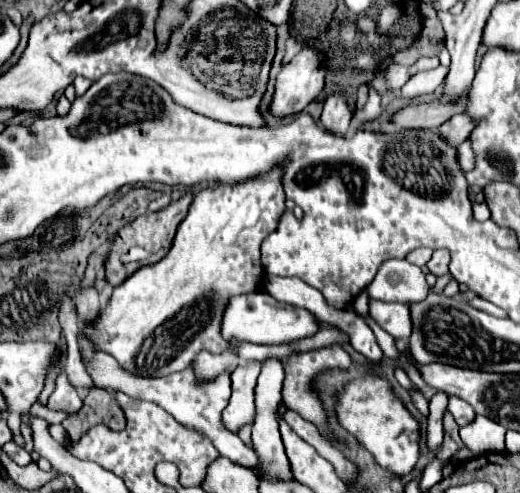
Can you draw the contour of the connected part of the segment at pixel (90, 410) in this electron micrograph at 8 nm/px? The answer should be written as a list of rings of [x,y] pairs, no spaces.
[[[93,388],[85,398],[83,408],[77,414],[67,416],[61,424],[69,434],[71,442],[75,442],[85,432],[85,426],[91,428],[95,424],[107,424],[111,430],[125,428],[125,416],[123,410],[117,406],[115,398],[111,396],[111,392]]]

